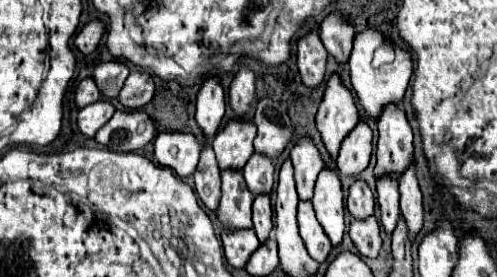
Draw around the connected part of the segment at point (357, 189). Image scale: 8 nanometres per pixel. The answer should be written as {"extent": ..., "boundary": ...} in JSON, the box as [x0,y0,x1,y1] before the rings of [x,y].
{"extent":[346,180,374,218],"boundary":[[[354,180],[348,190],[346,206],[354,218],[366,218],[374,212],[374,196],[364,180]]]}

